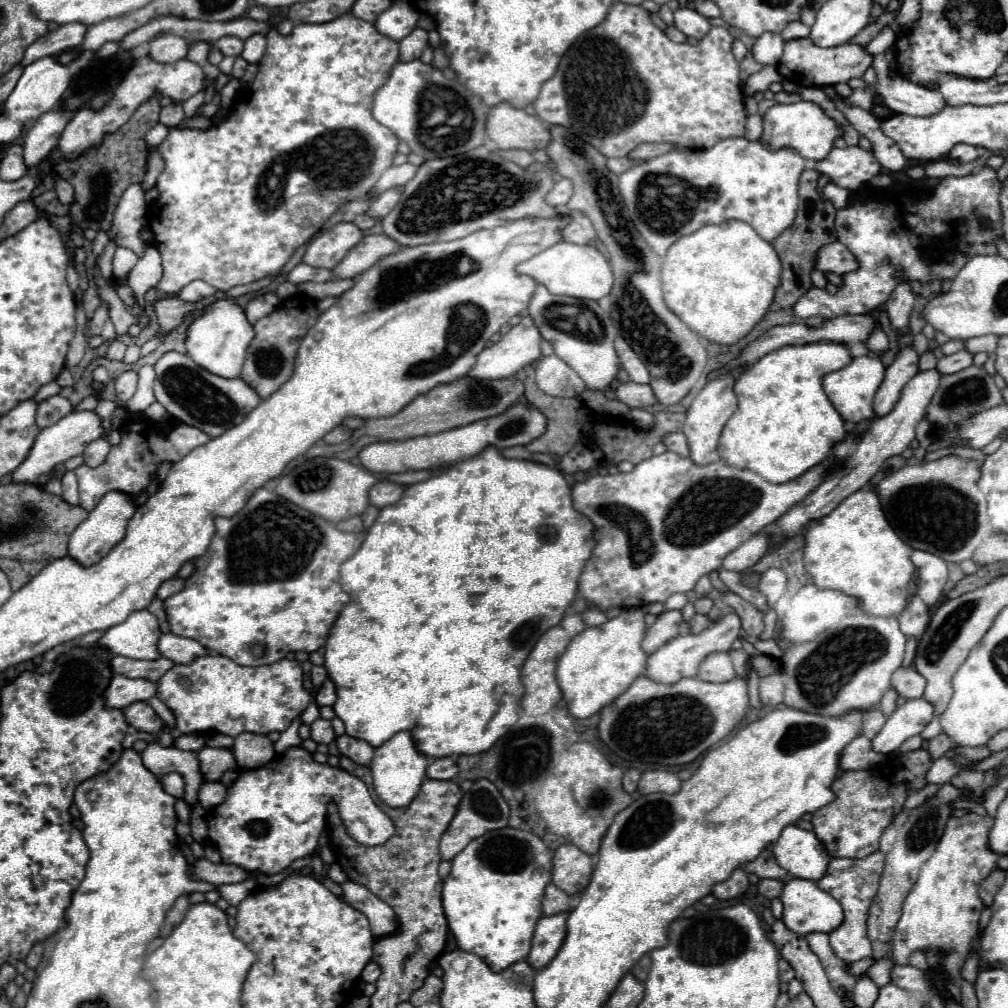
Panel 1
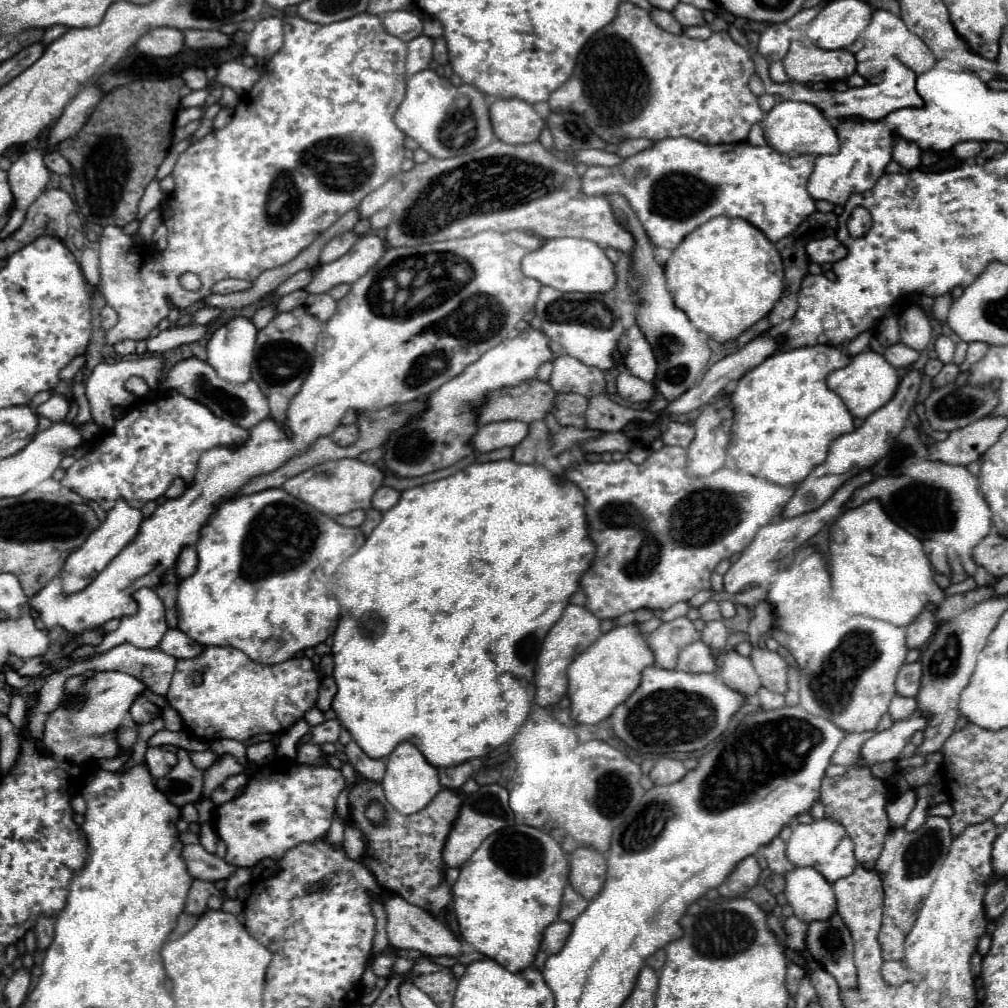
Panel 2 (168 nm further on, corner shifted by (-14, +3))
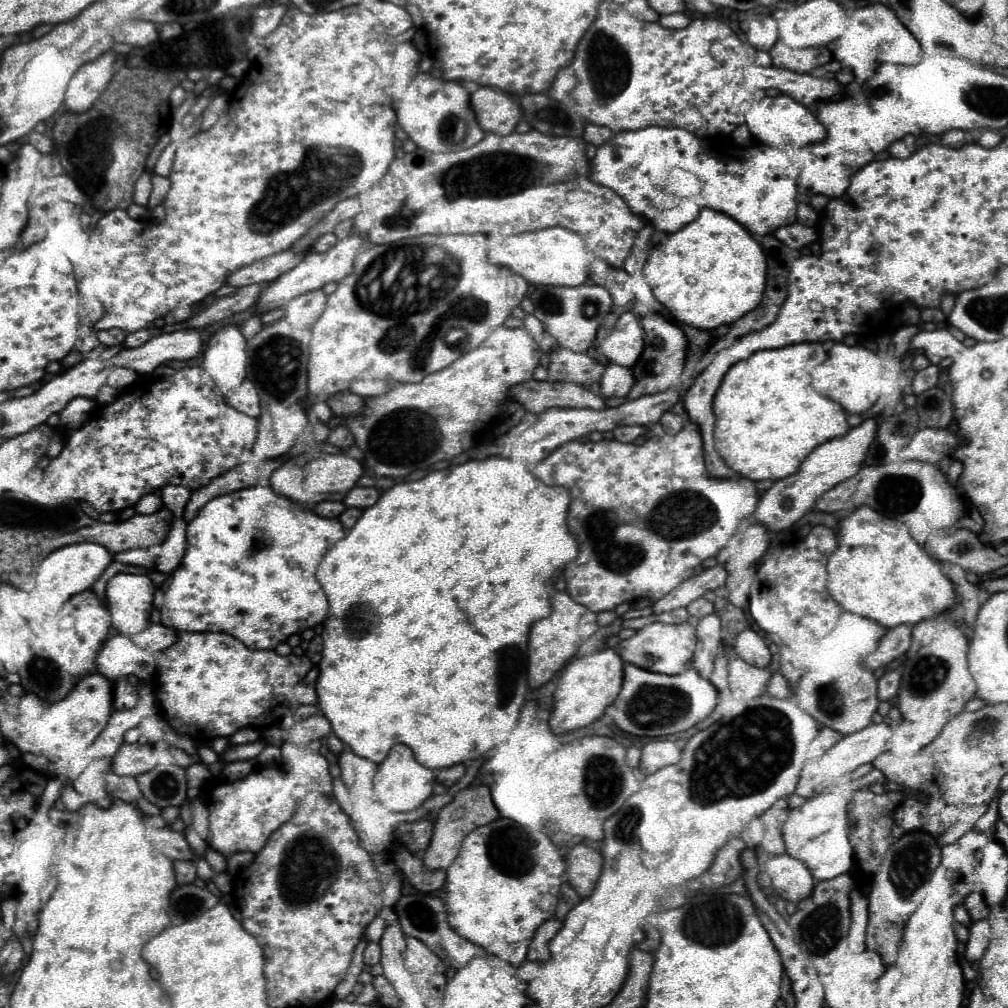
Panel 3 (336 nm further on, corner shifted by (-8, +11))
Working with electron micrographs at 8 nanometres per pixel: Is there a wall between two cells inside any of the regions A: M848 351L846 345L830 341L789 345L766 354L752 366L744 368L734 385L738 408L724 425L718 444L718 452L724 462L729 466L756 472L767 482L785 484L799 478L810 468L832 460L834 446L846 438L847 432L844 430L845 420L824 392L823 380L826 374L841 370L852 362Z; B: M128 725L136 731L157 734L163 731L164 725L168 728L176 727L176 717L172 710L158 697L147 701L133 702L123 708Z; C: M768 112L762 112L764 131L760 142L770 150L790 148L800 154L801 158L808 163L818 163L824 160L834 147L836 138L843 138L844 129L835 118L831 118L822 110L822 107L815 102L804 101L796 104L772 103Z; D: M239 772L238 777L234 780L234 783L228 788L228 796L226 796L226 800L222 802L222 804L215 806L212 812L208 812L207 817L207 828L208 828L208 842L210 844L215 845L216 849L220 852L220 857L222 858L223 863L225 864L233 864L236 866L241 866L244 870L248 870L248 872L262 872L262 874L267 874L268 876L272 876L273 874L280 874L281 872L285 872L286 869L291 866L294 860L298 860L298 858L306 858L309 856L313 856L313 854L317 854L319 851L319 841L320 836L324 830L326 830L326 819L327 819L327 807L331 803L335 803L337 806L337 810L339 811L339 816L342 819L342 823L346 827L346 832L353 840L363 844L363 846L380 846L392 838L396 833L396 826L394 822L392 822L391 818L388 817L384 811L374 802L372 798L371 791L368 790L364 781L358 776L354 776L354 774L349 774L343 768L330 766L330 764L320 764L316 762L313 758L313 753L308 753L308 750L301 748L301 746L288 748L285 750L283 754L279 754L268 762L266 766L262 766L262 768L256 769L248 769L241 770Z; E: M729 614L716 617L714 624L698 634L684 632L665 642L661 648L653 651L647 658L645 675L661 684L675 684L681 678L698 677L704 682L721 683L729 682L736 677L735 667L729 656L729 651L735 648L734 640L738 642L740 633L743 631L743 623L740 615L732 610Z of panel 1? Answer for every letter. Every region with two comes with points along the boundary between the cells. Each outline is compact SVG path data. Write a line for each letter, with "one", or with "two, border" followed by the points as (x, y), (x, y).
A: one
B: two, border (147, 701), (155, 712), (165, 723)
C: one
D: one
E: two, border (728, 653), (725, 651), (711, 653), (698, 666), (697, 676)

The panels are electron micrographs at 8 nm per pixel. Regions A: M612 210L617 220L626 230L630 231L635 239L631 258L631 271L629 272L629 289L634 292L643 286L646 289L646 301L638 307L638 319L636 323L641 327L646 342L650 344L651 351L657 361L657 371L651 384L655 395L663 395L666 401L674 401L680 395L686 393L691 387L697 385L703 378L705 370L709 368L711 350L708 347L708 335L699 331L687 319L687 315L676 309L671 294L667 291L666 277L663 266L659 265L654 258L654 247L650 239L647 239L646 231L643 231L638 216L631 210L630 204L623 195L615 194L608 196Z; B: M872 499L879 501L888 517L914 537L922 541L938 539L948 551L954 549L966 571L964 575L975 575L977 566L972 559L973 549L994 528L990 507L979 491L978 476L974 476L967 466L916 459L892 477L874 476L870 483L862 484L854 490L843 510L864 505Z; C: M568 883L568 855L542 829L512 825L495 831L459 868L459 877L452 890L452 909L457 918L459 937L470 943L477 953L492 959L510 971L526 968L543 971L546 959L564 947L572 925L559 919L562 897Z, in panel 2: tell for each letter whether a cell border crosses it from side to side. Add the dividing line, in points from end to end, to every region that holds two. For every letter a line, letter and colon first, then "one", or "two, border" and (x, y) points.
A: one
B: one
C: two, border (558, 919), (543, 931), (532, 966)

